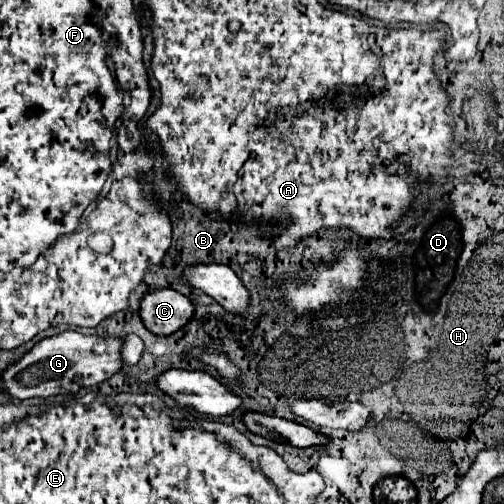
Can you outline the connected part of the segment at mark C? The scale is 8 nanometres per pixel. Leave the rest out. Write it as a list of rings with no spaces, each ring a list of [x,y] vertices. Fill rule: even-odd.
[[[173,288],[153,290],[141,300],[141,320],[157,336],[181,330],[193,318],[193,302]]]

